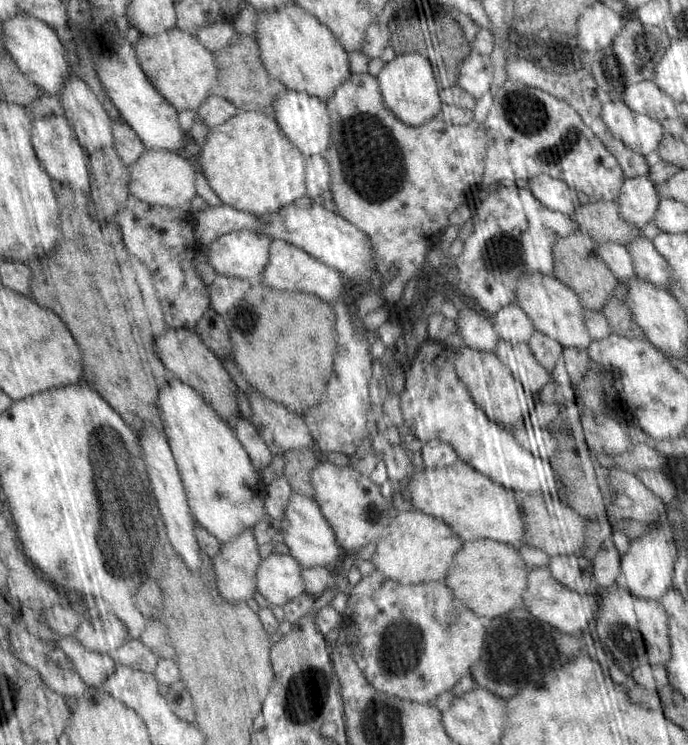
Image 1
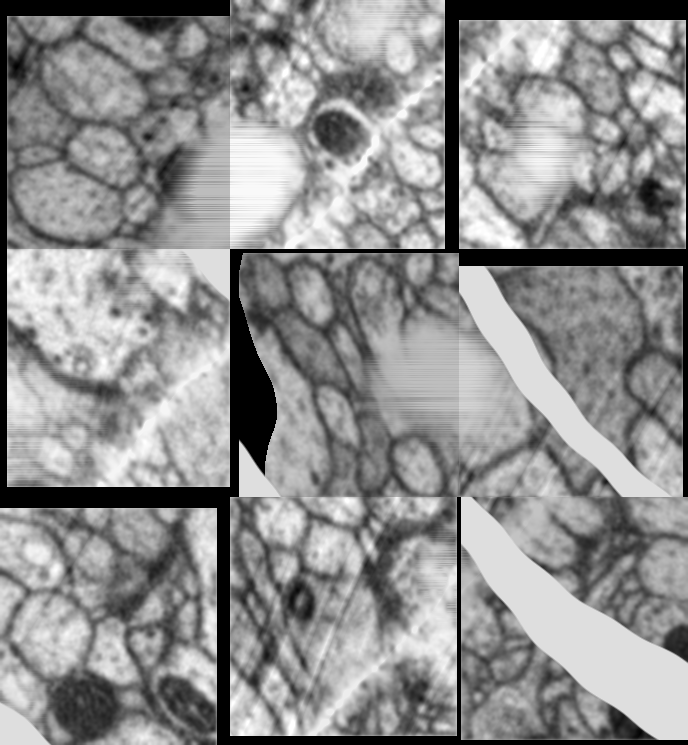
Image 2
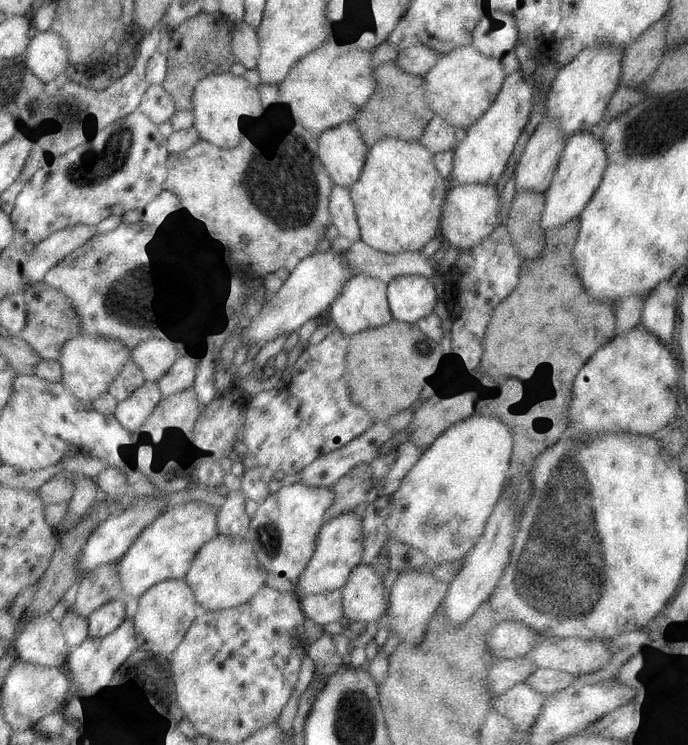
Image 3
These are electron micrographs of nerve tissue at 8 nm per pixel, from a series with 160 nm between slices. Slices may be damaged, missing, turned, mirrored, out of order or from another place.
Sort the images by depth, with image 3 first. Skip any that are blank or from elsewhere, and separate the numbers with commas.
3, 1, 2

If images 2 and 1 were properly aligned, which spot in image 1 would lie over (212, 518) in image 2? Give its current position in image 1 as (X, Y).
(634, 464)

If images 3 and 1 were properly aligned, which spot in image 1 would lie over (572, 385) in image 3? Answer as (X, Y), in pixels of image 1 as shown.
(98, 366)

